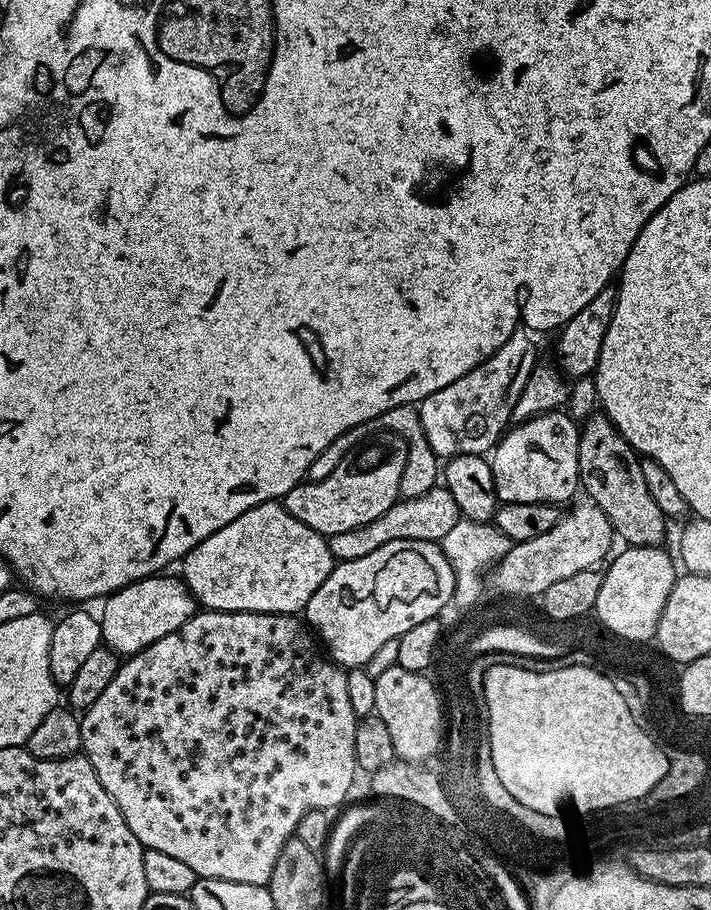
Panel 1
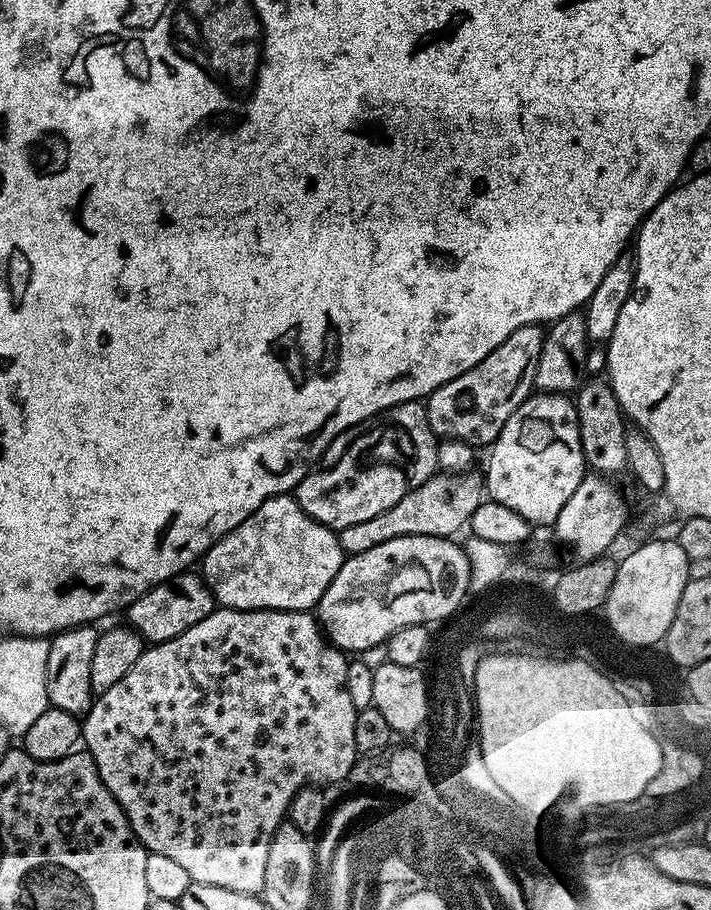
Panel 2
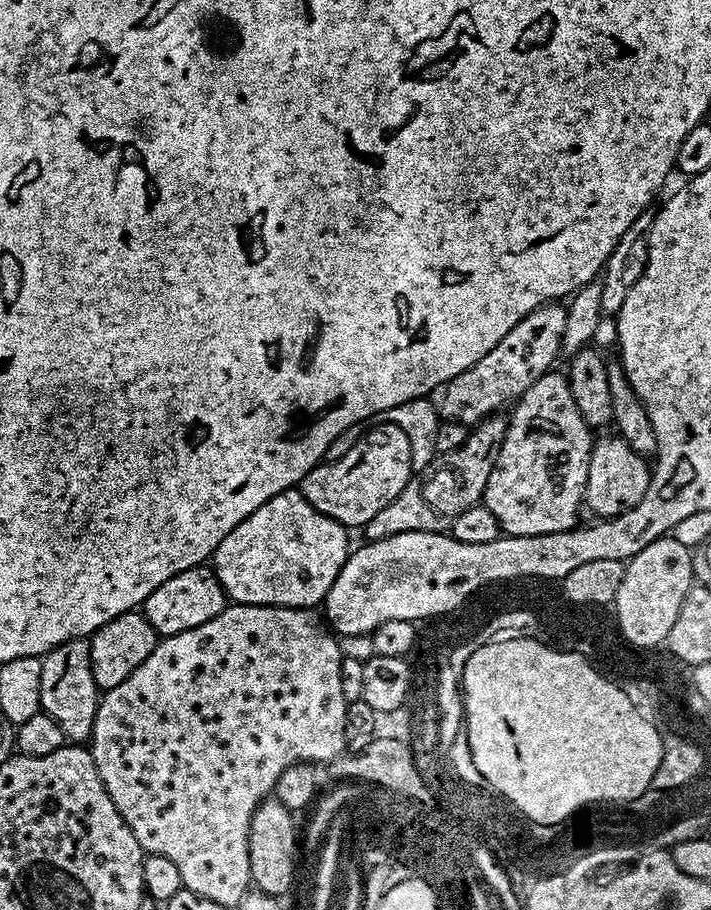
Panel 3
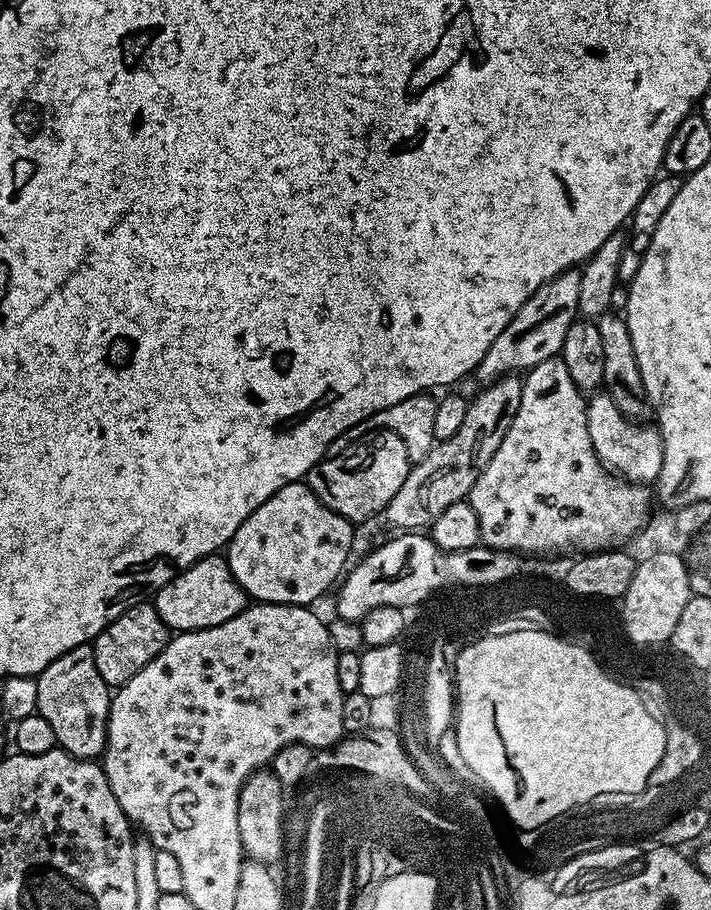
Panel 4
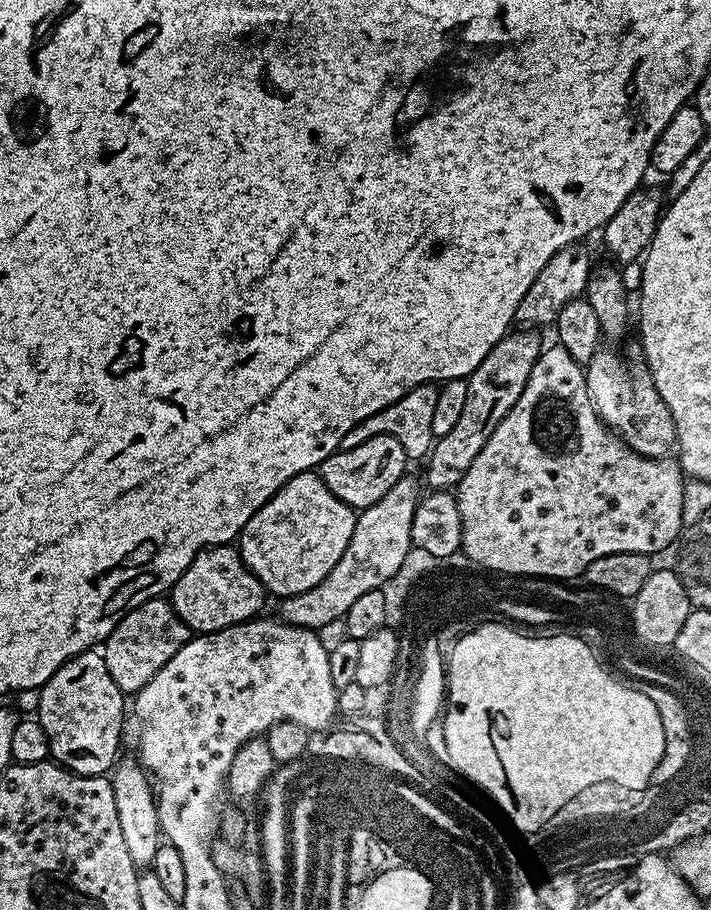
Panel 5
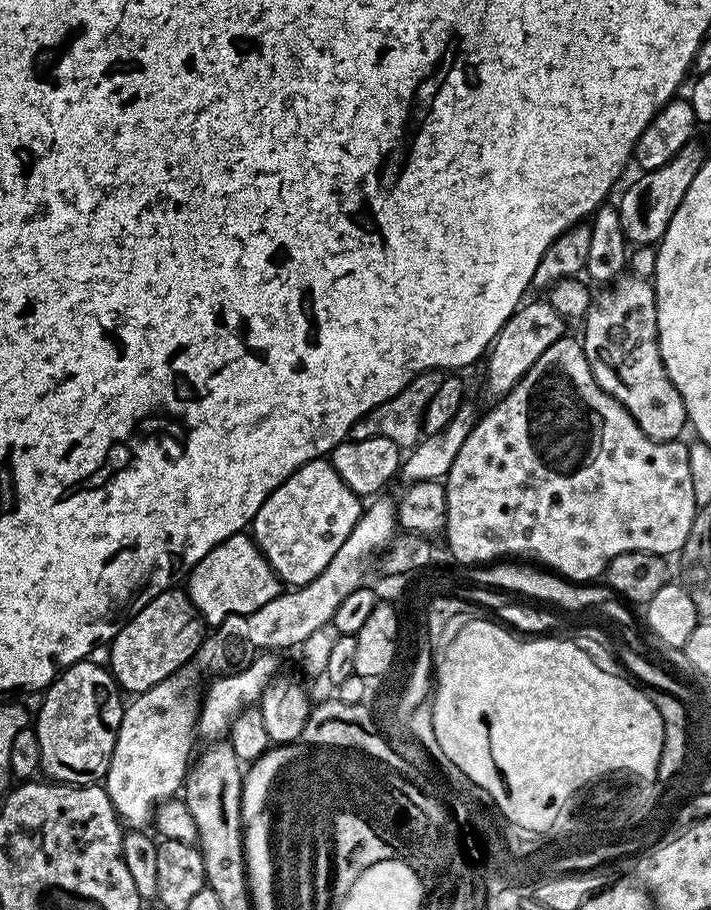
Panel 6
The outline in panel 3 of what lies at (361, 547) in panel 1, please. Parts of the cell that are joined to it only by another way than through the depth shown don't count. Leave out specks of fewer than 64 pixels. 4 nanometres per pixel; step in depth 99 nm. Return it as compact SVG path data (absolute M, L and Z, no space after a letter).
M493 414L481 420L469 431L466 442L462 442L458 450L436 455L425 468L413 475L402 494L398 494L390 506L374 514L374 518L362 529L363 539L381 540L399 532L447 533L458 514L466 514L466 510L483 501L486 482L490 478L490 470L494 470L494 462L506 438L507 429L507 415Z

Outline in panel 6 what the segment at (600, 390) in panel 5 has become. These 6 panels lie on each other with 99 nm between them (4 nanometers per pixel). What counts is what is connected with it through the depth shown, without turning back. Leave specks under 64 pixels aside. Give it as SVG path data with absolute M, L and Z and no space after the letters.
M633 274L617 279L611 286L605 287L600 290L600 293L597 291L593 295L592 305L588 308L588 313L582 321L583 328L584 353L590 362L590 370L598 382L598 386L602 386L602 390L606 390L606 394L613 396L650 438L676 440L679 432L688 424L688 411L682 402L682 394L678 394L674 382L670 382L670 378L666 374L666 366L660 357L655 287L647 279L640 279Z

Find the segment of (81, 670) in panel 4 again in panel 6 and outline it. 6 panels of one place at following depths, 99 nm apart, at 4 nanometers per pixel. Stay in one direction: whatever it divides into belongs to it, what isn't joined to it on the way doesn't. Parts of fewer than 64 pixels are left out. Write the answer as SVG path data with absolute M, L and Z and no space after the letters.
M85 658L76 664L72 664L69 668L63 669L57 675L56 679L48 685L46 691L43 693L44 701L40 704L40 713L35 713L34 727L38 734L38 746L42 750L42 758L40 759L40 772L43 773L47 779L53 782L62 784L95 784L103 781L104 776L107 774L107 768L110 766L111 755L114 753L116 732L120 729L120 723L124 717L124 709L126 707L125 701L120 701L122 697L122 689L116 683L116 679L112 677L111 671L103 663L95 664L95 659Z

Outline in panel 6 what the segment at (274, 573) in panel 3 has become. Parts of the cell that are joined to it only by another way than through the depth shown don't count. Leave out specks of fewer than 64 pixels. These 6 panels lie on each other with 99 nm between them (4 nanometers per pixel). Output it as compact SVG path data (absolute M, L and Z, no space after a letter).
M331 459L311 460L297 472L292 472L290 478L286 478L286 482L278 485L268 495L266 502L262 502L258 514L252 519L250 535L285 585L309 584L318 578L318 574L322 574L322 570L326 570L326 566L330 566L334 554L338 554L338 549L342 547L342 542L350 538L350 530L354 530L359 522L361 511L361 497L352 492L346 482L342 482Z

